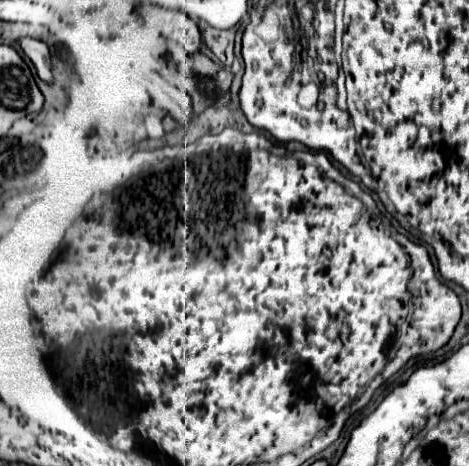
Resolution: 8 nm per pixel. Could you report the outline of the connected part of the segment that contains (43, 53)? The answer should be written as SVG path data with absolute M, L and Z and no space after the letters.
M23 38L21 42L23 52L31 58L31 62L37 68L37 74L43 82L47 84L55 84L55 76L53 76L53 68L51 68L51 54L49 54L49 46L41 40L33 40L33 38Z

